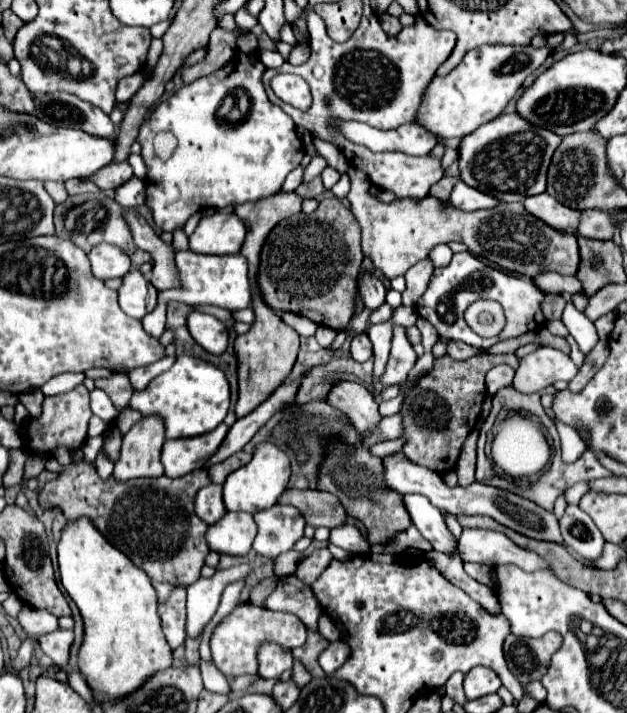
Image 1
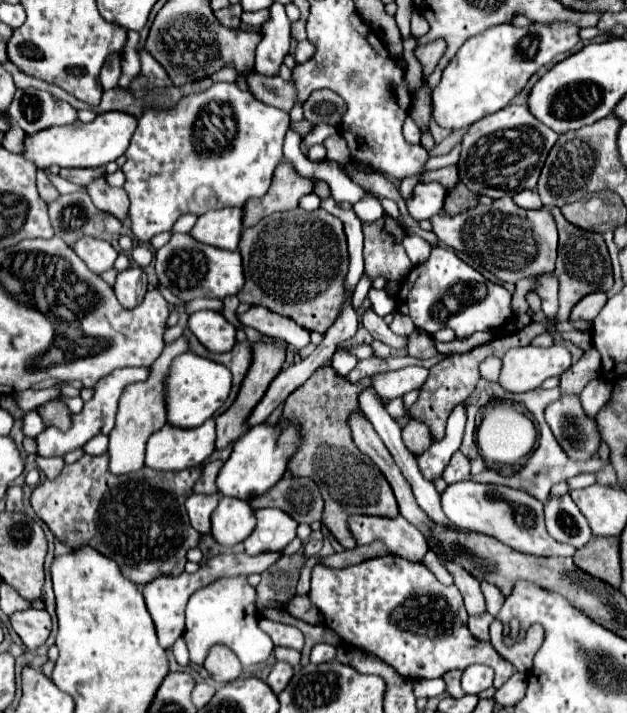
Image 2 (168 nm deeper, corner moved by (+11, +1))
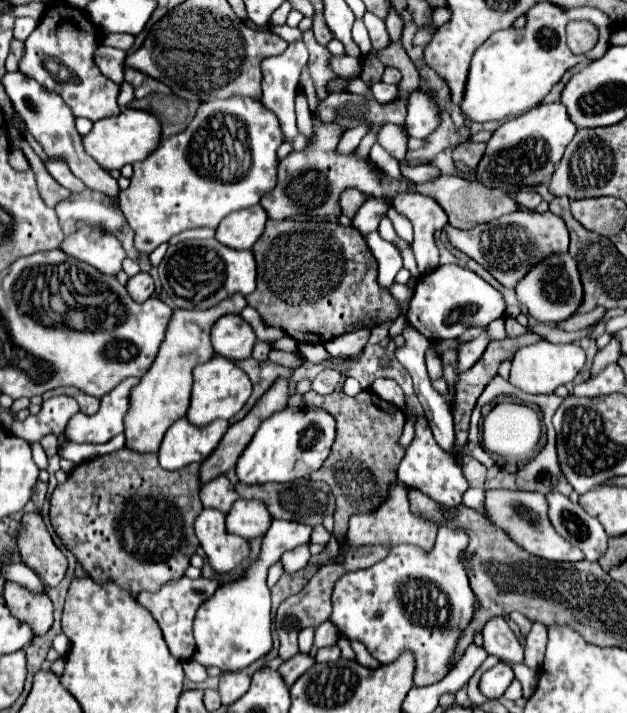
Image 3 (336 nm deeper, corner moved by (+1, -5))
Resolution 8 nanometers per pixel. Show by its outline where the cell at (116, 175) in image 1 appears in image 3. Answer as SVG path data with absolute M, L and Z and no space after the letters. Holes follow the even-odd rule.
M47 160L45 162L45 168L47 168L47 172L61 184L61 186L65 186L67 190L71 190L71 192L83 192L83 182L67 168L67 164L65 162L61 162L61 160Z

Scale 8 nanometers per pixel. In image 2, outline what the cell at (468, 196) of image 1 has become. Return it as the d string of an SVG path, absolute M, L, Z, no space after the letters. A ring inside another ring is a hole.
M429 182L429 184L417 184L413 190L413 198L407 202L409 214L415 220L425 220L435 216L447 198L447 188L439 182Z

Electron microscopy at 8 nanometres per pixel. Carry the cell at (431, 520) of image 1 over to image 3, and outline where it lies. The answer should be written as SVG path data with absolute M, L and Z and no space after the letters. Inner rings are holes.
M493 618L483 628L483 648L489 656L499 658L499 662L521 664L523 662L523 646L519 638L509 628L505 618Z

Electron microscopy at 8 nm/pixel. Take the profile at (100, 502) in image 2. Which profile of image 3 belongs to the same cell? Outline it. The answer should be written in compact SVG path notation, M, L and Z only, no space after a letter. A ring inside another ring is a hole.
M123 448L75 466L69 478L59 484L51 496L51 524L65 548L73 552L97 584L111 580L133 596L143 590L157 592L167 580L181 578L185 574L189 558L199 546L193 532L193 522L203 510L199 490L199 464L189 464L187 468L169 472L159 466L157 454L139 454Z

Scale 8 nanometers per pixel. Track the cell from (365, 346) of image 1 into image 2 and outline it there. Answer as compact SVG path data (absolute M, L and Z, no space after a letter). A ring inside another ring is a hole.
M341 346L341 348L335 352L333 360L331 360L331 366L333 366L341 376L347 376L347 374L355 368L355 364L357 364L357 358L355 358L353 354L349 354L349 348L345 348L345 346Z

